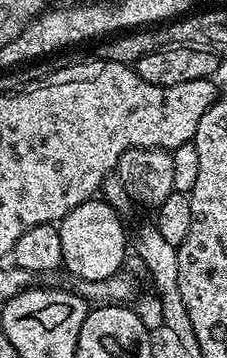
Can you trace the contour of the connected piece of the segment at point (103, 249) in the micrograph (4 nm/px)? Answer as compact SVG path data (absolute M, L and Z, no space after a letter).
M94 199L79 203L59 223L59 243L63 243L63 259L61 264L64 272L69 272L77 281L102 281L111 275L122 272L121 264L125 261L125 225L121 214L109 206L104 199Z

